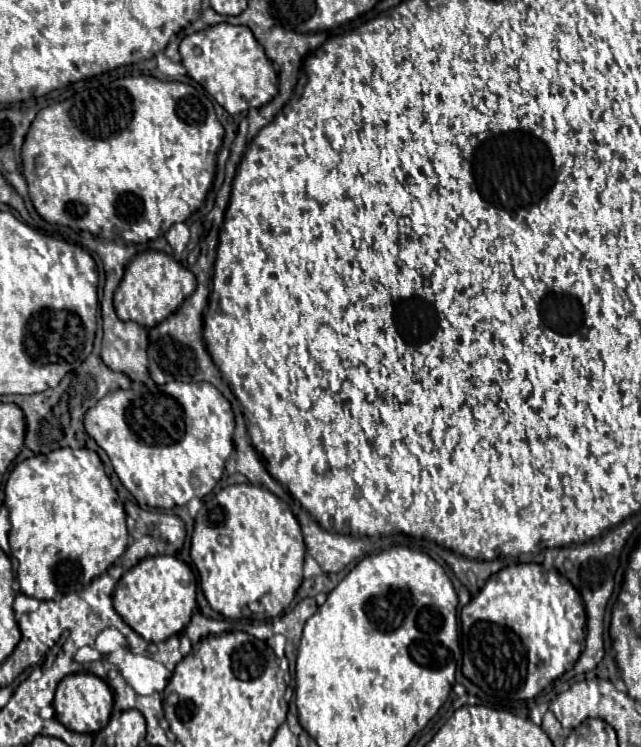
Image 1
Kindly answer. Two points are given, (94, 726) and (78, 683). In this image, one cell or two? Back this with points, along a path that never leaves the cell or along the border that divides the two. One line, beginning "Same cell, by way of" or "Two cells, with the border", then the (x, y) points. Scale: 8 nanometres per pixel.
Same cell, by way of (91, 721), (71, 686)

